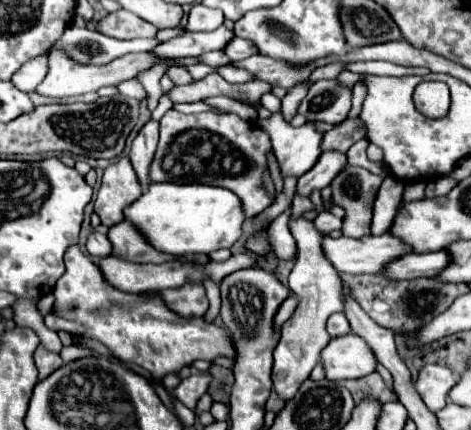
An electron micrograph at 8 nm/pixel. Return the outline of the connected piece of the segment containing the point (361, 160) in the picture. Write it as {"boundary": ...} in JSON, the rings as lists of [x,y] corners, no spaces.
{"boundary":[[[363,138],[363,140],[359,140],[355,146],[351,146],[351,148],[347,150],[347,160],[349,160],[349,164],[353,164],[353,166],[363,166],[363,168],[371,170],[373,174],[379,174],[379,170],[383,170],[383,166],[371,168],[371,162],[367,160],[367,154],[365,154],[367,144],[369,144],[369,140]]]}

